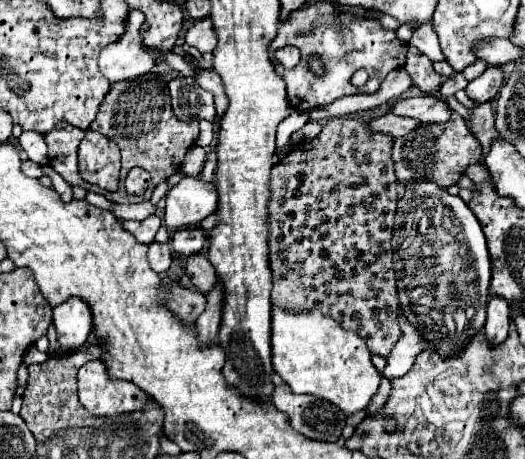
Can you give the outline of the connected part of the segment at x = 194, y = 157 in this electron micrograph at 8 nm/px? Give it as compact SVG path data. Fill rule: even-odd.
M196 145L196 147L192 147L192 149L188 151L188 155L186 155L184 163L182 163L182 169L184 169L190 177L196 177L196 175L202 171L204 161L206 161L206 149L202 149L202 147Z

